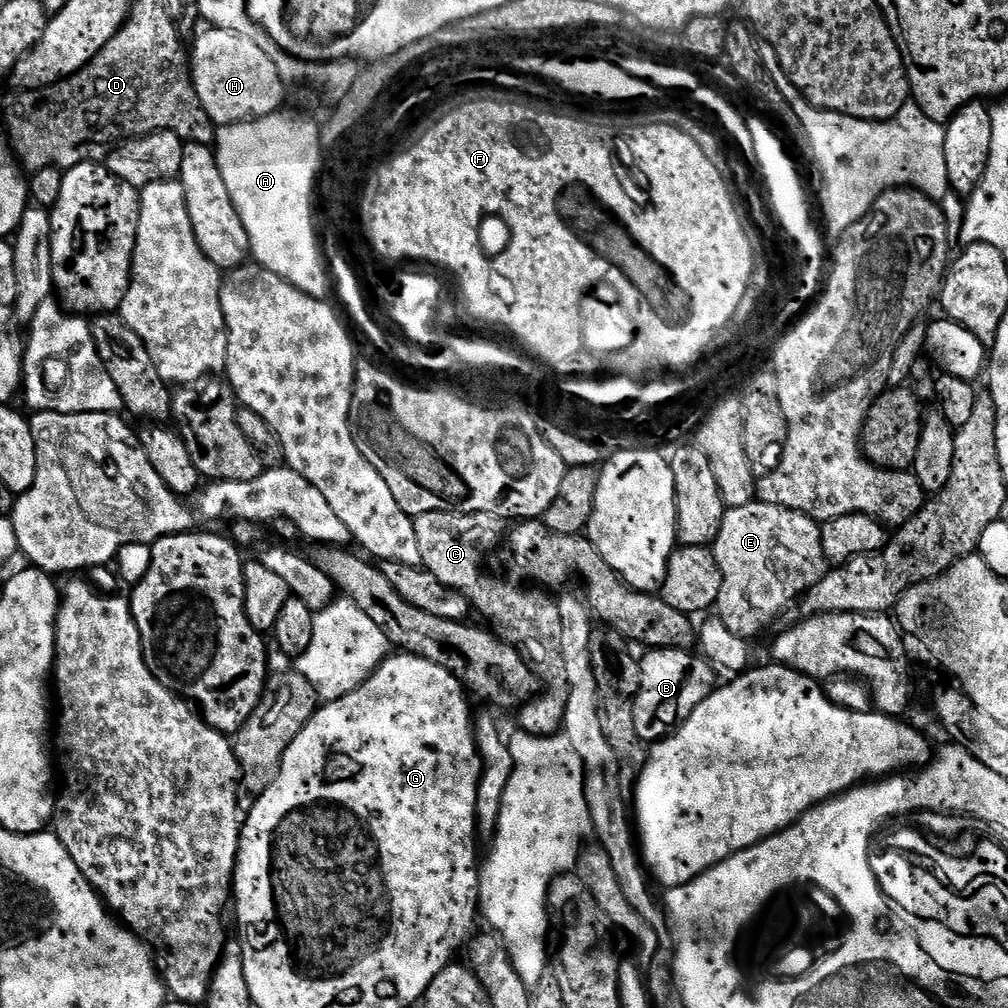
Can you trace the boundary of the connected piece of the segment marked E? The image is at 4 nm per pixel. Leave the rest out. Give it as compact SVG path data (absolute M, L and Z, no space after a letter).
M753 502L725 511L714 545L718 570L722 574L722 590L716 599L714 612L722 622L726 622L730 631L745 638L753 638L779 612L791 604L793 607L820 580L826 571L820 530L821 525L812 517L773 504Z

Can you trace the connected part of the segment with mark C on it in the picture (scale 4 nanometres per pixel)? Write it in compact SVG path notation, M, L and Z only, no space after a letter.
M453 510L450 512L427 512L413 519L414 538L418 542L418 554L423 569L439 582L462 593L474 609L475 615L480 615L485 625L495 632L501 640L519 648L533 669L548 668L555 665L560 658L560 639L562 638L562 622L558 618L558 603L547 596L547 591L536 586L521 586L519 583L507 584L496 576L480 569L484 552L492 548L496 543L503 541L506 536L505 521L494 514L485 512L462 512Z

